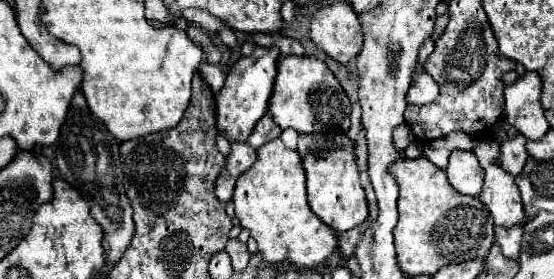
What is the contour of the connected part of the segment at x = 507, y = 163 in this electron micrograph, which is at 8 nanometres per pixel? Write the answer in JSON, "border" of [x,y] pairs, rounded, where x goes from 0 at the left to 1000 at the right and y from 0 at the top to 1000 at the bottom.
{"border":[[[933,480],[922,502],[912,502],[901,516],[901,595],[912,602],[922,631],[940,624],[948,573],[951,573],[951,530],[948,530],[948,487]]]}

